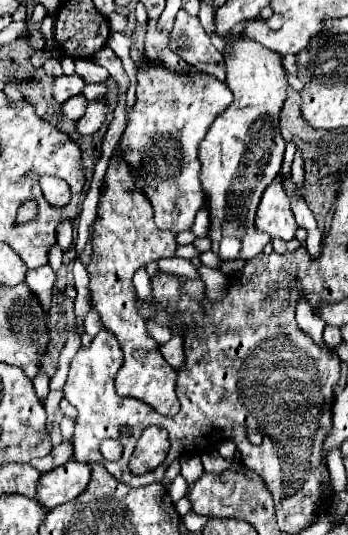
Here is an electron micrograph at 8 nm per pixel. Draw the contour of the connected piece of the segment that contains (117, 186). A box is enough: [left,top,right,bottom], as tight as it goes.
[89,150,179,418]

